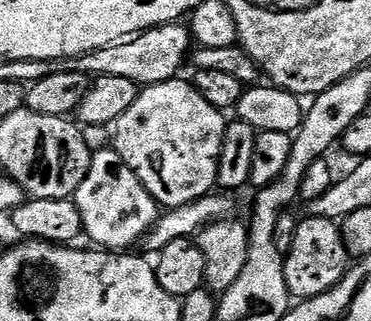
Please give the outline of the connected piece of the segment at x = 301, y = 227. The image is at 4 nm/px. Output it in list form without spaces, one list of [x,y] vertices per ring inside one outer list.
[[[303,217],[296,228],[296,240],[285,255],[284,284],[288,284],[291,299],[305,300],[328,292],[346,274],[352,259],[344,248],[339,223],[332,218]]]

